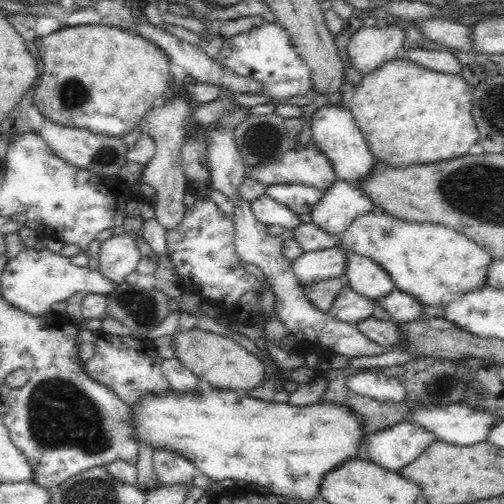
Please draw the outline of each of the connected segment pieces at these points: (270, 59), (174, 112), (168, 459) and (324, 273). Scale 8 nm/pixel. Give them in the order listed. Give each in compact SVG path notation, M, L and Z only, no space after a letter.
M265 21L254 26L252 30L224 37L218 61L222 67L238 76L260 81L263 86L256 95L267 97L272 101L284 101L297 96L304 98L313 90L311 70L301 61L287 30L276 22Z
M174 93L168 96L164 106L151 110L137 126L139 133L152 137L152 141L156 145L154 156L142 168L141 178L143 178L143 182L147 182L156 189L155 201L152 203L154 217L167 230L178 226L185 210L182 198L186 193L188 179L183 171L181 146L187 136L187 128L191 126L189 122L193 111L191 105L186 98Z
M156 450L153 454L156 487L190 485L196 476L196 467L180 454L171 454L168 450Z
M342 246L341 249L332 247L324 250L313 250L312 252L303 253L303 255L296 258L296 260L292 260L292 262L290 262L290 269L292 269L294 277L298 279L298 285L302 285L302 288L305 289L305 286L313 285L315 282L342 276L344 266L346 266L346 255L344 255L344 251L342 251L345 249L346 248Z

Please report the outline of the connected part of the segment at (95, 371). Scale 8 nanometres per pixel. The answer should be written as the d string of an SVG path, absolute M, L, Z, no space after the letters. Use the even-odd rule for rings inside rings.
M102 329L93 332L94 356L83 364L85 374L108 387L122 402L127 405L136 402L142 394L166 394L171 389L170 384L162 373L164 360L156 354L152 341L148 338L138 340L131 336L113 336Z

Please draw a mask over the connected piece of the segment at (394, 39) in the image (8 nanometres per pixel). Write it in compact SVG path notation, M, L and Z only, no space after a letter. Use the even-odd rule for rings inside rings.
M389 24L383 28L362 26L350 36L346 44L346 56L352 69L364 75L385 62L398 58L403 42L404 33L398 26Z

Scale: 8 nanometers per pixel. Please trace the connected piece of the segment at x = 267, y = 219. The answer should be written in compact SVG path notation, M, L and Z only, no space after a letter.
M266 194L251 200L250 209L252 209L256 220L266 226L278 224L278 226L283 226L287 231L294 230L301 223L297 213L290 210L287 206L278 204Z

